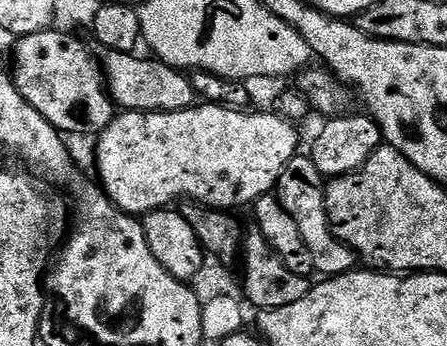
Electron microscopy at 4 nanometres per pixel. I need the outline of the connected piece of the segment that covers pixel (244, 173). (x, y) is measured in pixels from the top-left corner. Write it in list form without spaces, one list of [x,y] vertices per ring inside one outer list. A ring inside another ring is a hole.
[[[201,103],[182,110],[181,112],[125,112],[113,115],[110,126],[101,132],[96,144],[96,168],[100,171],[98,175],[99,183],[102,185],[106,195],[114,201],[122,211],[137,218],[157,210],[167,209],[175,200],[188,200],[184,202],[195,202],[200,206],[211,206],[216,210],[232,210],[230,208],[240,208],[250,206],[259,196],[269,195],[280,181],[282,170],[297,155],[300,144],[300,136],[296,133],[297,125],[291,120],[284,120],[271,110],[265,112],[252,112],[253,110],[241,110],[234,107],[224,107],[220,103]]]

